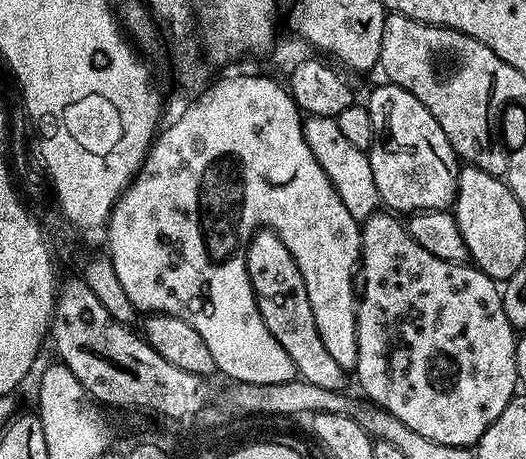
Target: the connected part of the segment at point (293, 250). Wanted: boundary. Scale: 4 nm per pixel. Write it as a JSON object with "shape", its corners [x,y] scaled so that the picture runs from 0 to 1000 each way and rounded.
{"shape":[[[433,166],[428,174],[397,181],[384,200],[371,211],[365,229],[356,229],[348,237],[365,261],[365,270],[342,270],[342,279],[365,279],[365,288],[335,288],[327,305],[319,305],[319,294],[306,285],[289,318],[281,327],[274,357],[253,386],[234,423],[228,425],[221,447],[213,453],[213,473],[205,479],[202,516],[205,514],[203,556],[213,560],[217,597],[224,597],[224,614],[232,614],[232,632],[240,632],[240,649],[259,669],[260,678],[281,684],[293,680],[323,684],[327,691],[346,693],[376,719],[376,730],[392,743],[392,756],[399,760],[399,771],[407,780],[413,804],[435,819],[435,830],[460,837],[534,837],[563,819],[559,789],[551,789],[551,771],[529,754],[529,736],[506,719],[506,702],[498,702],[498,684],[487,664],[483,632],[475,623],[475,597],[468,588],[468,545],[471,532],[487,512],[492,492],[502,501],[515,501],[544,527],[544,545],[559,562],[567,588],[574,588],[574,606],[582,614],[582,641],[589,649],[589,667],[597,675],[597,702],[605,710],[605,728],[612,728],[612,745],[620,745],[620,763],[656,806],[675,804],[681,789],[681,719],[677,717],[677,658],[681,651],[681,577],[684,573],[684,499],[686,490],[669,473],[665,458],[643,431],[643,414],[620,388],[620,370],[605,362],[605,344],[589,336],[589,318],[582,318],[578,298],[578,261],[574,246],[555,218],[555,207],[548,203],[546,190],[536,187],[525,174],[515,174],[510,166]]]}

